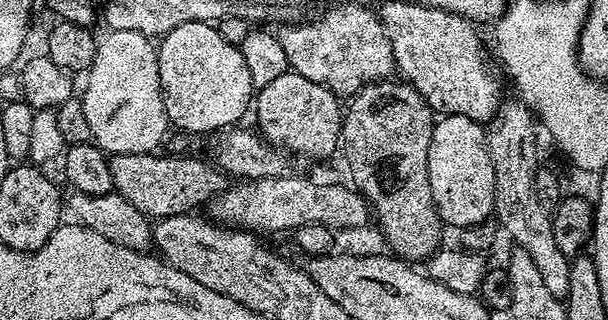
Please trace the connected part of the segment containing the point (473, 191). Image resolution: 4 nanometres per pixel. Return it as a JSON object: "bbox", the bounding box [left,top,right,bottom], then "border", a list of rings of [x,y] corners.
{"bbox":[429,114,495,230],"border":[[[445,114],[434,123],[429,147],[429,181],[437,214],[453,230],[470,228],[494,215],[495,170],[489,157],[486,129],[478,121]]]}

